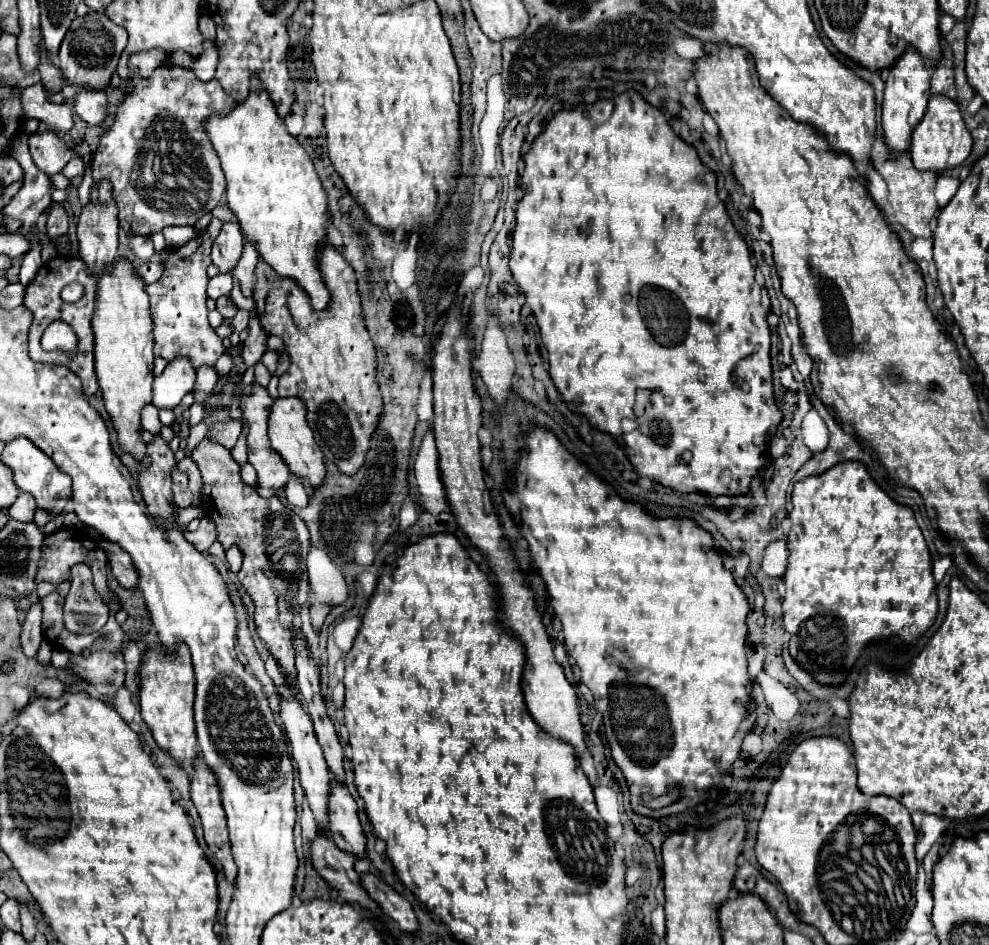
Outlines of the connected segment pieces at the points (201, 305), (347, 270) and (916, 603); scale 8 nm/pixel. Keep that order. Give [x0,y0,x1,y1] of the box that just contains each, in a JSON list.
[[144,232,224,368],[254,246,384,476],[782,462,938,686]]

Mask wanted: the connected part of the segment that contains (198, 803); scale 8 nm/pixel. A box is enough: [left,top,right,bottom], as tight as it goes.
[190,758,236,880]

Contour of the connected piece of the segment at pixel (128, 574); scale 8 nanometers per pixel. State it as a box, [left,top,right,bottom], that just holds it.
[104,540,136,588]

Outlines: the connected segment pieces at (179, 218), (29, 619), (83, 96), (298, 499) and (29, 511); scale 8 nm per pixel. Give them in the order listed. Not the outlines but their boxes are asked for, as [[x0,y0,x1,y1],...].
[[92,66,236,236],[22,604,44,656],[74,88,106,126],[285,474,309,507],[8,492,38,522]]

